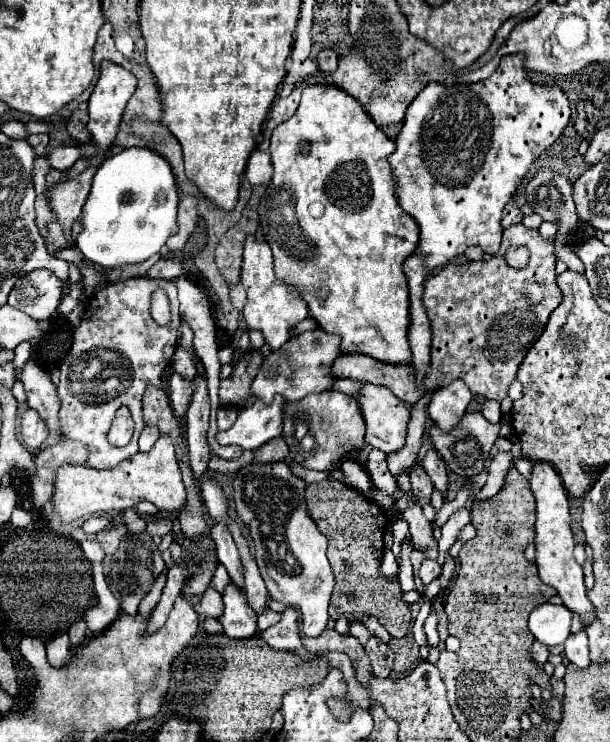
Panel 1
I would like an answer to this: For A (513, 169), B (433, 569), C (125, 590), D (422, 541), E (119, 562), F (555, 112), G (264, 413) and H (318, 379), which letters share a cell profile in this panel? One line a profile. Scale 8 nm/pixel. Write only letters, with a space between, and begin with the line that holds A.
A F
B
C E
D
G
H

